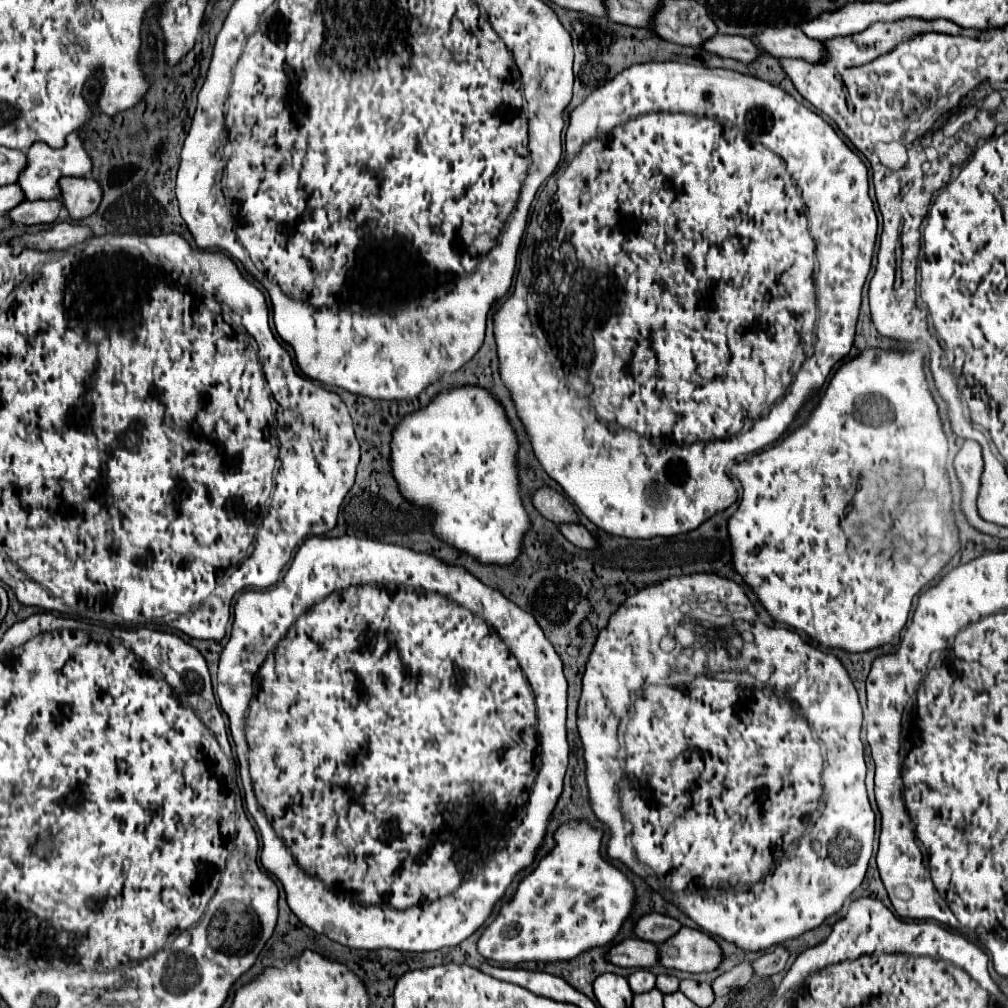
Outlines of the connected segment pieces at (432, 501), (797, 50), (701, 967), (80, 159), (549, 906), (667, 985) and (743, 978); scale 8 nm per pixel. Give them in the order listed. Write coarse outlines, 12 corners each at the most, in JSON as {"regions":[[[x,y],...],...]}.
{"regions":[[[481,388],[393,432],[403,496],[441,540],[509,564],[529,518],[515,430]],[[765,28],[753,42],[775,58],[817,62],[823,44],[799,28]],[[681,928],[659,946],[659,964],[711,972],[719,944],[701,930]],[[79,134],[57,150],[35,142],[17,184],[25,200],[59,198],[61,176],[91,168]],[[563,824],[481,934],[485,960],[571,960],[609,944],[635,888]],[[657,976],[655,988],[663,994],[679,990],[675,976]],[[751,962],[717,976],[711,984],[717,998],[743,988],[753,976]]]}

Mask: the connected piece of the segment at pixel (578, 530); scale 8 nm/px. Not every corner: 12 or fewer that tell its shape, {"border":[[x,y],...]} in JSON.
{"border":[[557,524],[575,546],[595,548],[595,538],[581,524]]}

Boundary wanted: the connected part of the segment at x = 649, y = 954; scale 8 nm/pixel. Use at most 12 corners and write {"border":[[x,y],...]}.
{"border":[[625,938],[605,960],[621,968],[657,964],[657,944]]}

